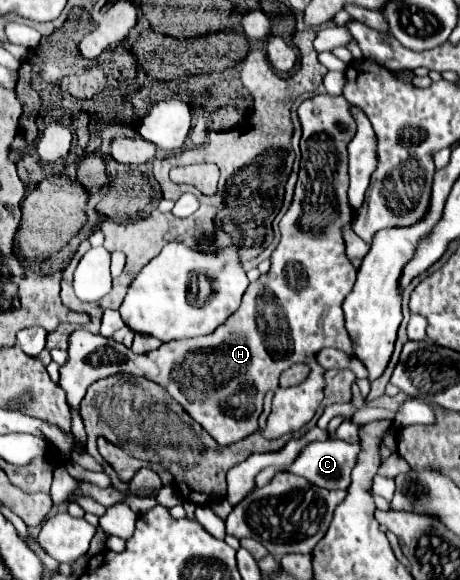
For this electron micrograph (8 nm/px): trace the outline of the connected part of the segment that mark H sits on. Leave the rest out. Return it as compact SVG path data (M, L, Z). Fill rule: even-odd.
M316 94L306 98L298 106L298 120L302 126L300 138L300 174L296 182L296 192L290 210L280 220L280 244L272 252L272 266L266 274L262 274L256 282L248 286L244 292L240 308L230 314L224 324L220 324L212 334L188 338L188 340L172 340L162 344L158 350L148 354L134 354L130 348L114 342L112 338L104 338L100 334L90 334L86 330L76 330L70 336L68 362L60 368L60 386L66 390L68 404L78 408L80 400L86 394L86 388L112 374L132 374L154 380L164 386L170 396L182 404L182 408L208 430L208 434L222 446L244 440L246 436L259 431L266 438L280 438L288 432L300 430L306 422L312 420L316 408L322 402L324 370L316 362L316 352L320 348L338 348L352 354L350 338L344 330L344 314L342 300L352 290L356 282L356 268L344 256L344 240L340 234L340 226L352 220L352 208L348 204L348 152L346 146L356 134L356 122L350 116L350 104L344 96ZM188 354L198 354L200 358L188 358ZM292 364L308 364L310 376L298 386L282 388L278 386L278 376L282 370ZM278 386L278 388L276 388ZM276 388L276 390L274 390ZM268 390L274 390L272 412L268 416L268 424L262 430L258 425L258 417L262 412L262 398Z

